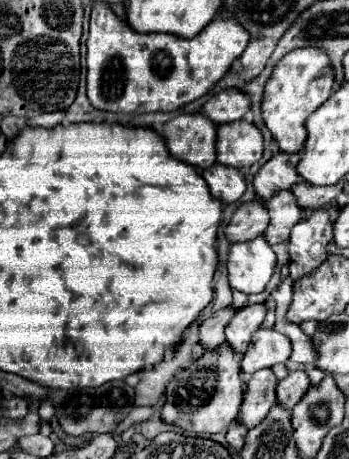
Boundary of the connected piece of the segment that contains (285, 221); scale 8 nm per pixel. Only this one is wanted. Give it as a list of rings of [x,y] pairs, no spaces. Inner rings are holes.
[[[282,190],[272,196],[266,206],[270,212],[270,224],[264,232],[266,240],[270,244],[286,242],[290,238],[290,228],[302,218],[302,208],[298,208],[298,202],[290,190]]]

